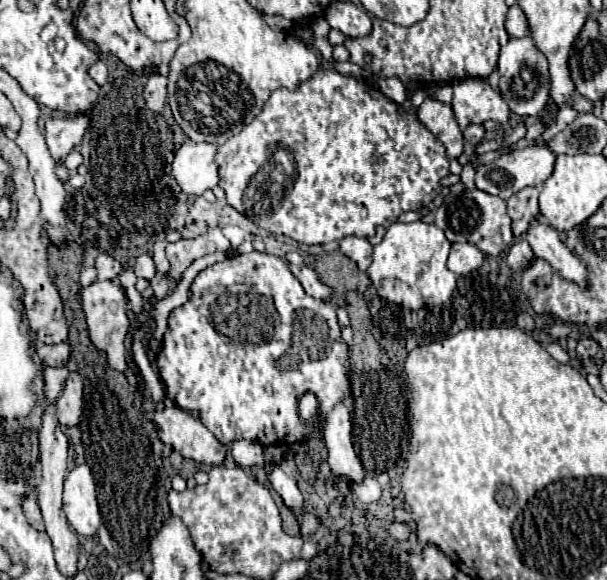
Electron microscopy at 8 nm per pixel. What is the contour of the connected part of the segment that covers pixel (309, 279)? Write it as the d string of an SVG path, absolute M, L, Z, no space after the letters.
M290 265L290 271L292 271L292 275L302 283L302 287L304 287L304 291L306 291L308 295L312 295L312 297L316 297L316 299L330 299L332 289L326 287L324 283L320 283L318 277L316 277L316 273L314 273L310 267L306 267L306 265L302 265L302 267Z

